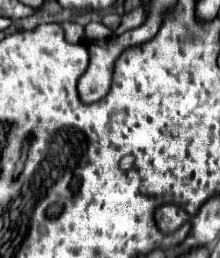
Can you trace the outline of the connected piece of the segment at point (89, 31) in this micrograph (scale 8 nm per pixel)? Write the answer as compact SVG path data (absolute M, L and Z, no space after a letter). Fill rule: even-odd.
M88 23L88 25L86 25L86 39L90 39L90 41L110 39L112 35L114 35L114 31L108 29L108 27L102 25L102 23Z

